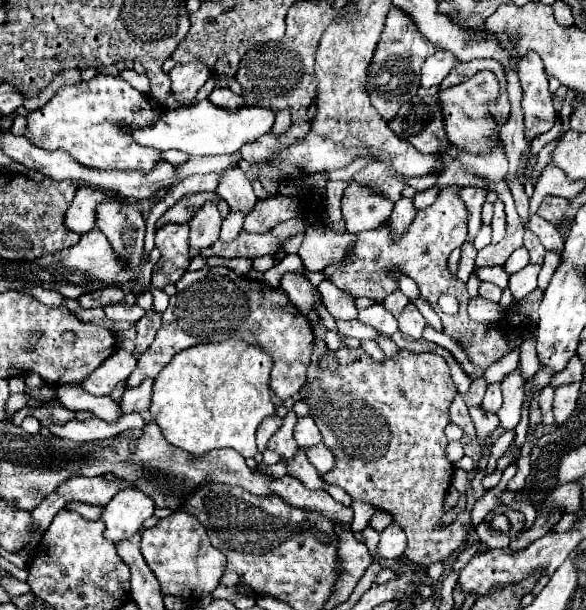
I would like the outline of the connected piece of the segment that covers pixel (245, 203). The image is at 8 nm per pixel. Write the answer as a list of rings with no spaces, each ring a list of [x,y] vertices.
[[[241,167],[227,169],[223,173],[223,179],[217,187],[217,193],[229,203],[229,207],[233,211],[249,213],[257,203],[257,197],[253,193],[251,183],[247,183],[247,179],[243,179],[243,169]]]

